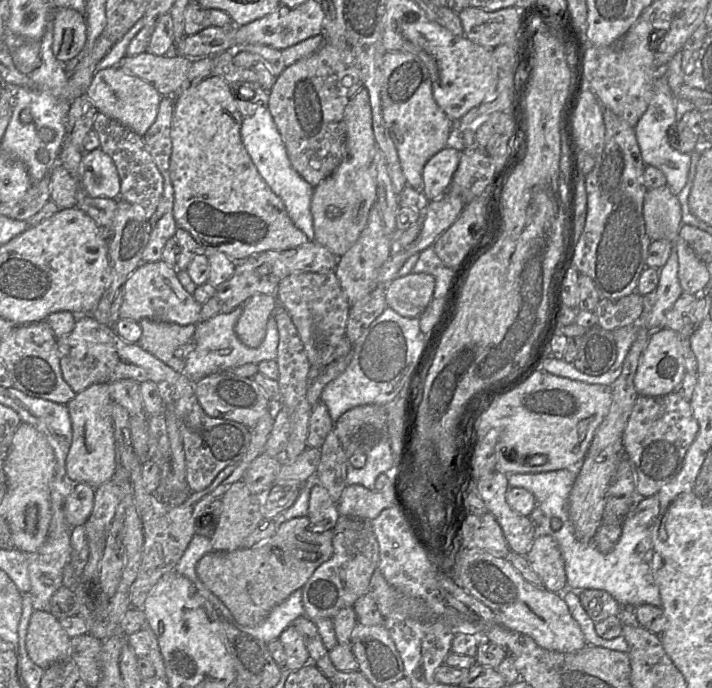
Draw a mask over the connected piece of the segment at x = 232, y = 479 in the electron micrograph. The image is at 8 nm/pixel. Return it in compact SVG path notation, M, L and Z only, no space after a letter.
M274 409L266 413L250 428L250 443L246 453L236 463L222 470L214 481L204 490L192 492L187 500L177 507L163 505L155 493L149 493L142 481L143 462L135 454L131 462L130 482L133 488L134 503L138 509L144 530L144 549L138 576L131 590L131 607L142 609L144 602L160 578L175 569L179 560L195 535L195 523L203 509L215 499L221 499L235 482L241 481L252 461L264 451L264 446L274 423Z

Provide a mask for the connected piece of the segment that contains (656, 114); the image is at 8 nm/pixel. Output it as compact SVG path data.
M663 68L654 81L653 96L649 106L637 122L634 130L645 165L659 168L665 174L667 186L671 192L678 196L688 179L691 154L681 153L675 150L668 142L668 129L675 121L676 98L673 90L669 87Z

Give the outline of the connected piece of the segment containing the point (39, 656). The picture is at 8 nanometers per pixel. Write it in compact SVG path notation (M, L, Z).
M33 611L25 643L29 658L37 666L46 670L55 663L70 659L70 640L51 612Z

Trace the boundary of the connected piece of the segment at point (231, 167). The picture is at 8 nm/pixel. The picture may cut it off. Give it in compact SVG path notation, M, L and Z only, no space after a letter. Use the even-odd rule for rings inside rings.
M210 75L174 95L169 165L174 190L174 219L178 227L193 236L202 252L224 253L235 262L269 250L294 249L309 241L306 234L292 222L283 201L266 184L251 160L240 135L242 119L230 85L220 76Z

